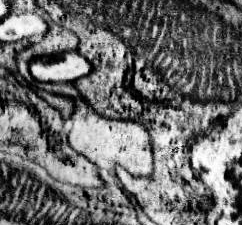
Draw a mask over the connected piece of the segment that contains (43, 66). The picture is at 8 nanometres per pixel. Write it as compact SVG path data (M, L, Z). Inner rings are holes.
M64 51L56 55L44 55L30 61L30 73L36 81L50 81L50 83L66 83L76 81L92 71L88 59L74 51Z

